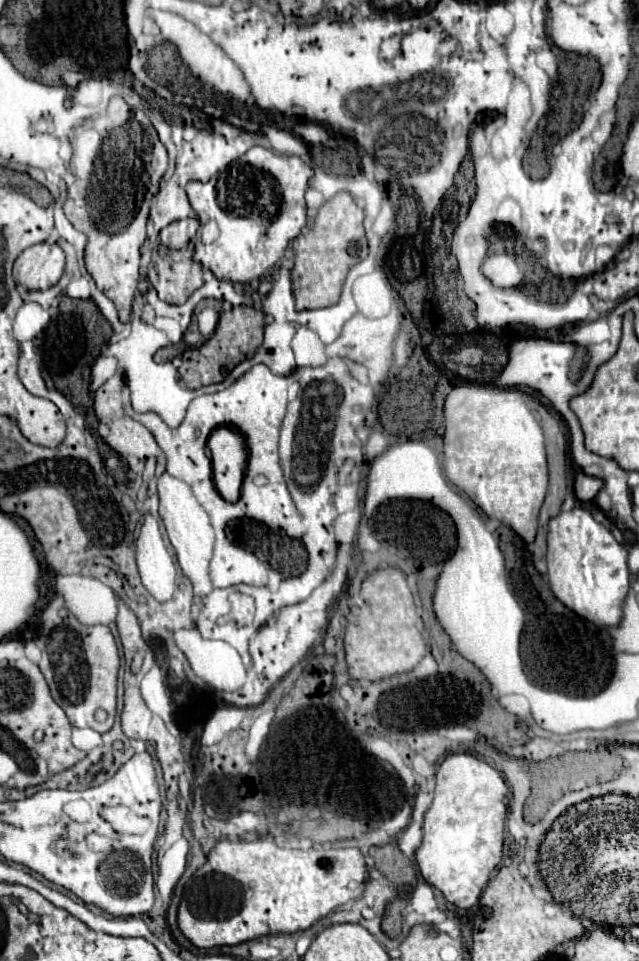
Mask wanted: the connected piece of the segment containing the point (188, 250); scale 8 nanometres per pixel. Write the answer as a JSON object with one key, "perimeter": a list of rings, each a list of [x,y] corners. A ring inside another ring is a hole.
{"perimeter":[[[197,217],[173,221],[165,229],[165,237],[161,239],[161,245],[165,245],[169,249],[169,253],[159,255],[159,249],[153,251],[153,259],[151,259],[151,265],[149,265],[149,281],[157,289],[159,299],[163,299],[167,303],[181,305],[183,301],[187,301],[187,297],[195,289],[199,289],[203,285],[203,265],[193,261],[193,247],[191,247],[191,239],[195,237],[197,229],[199,229]]]}

